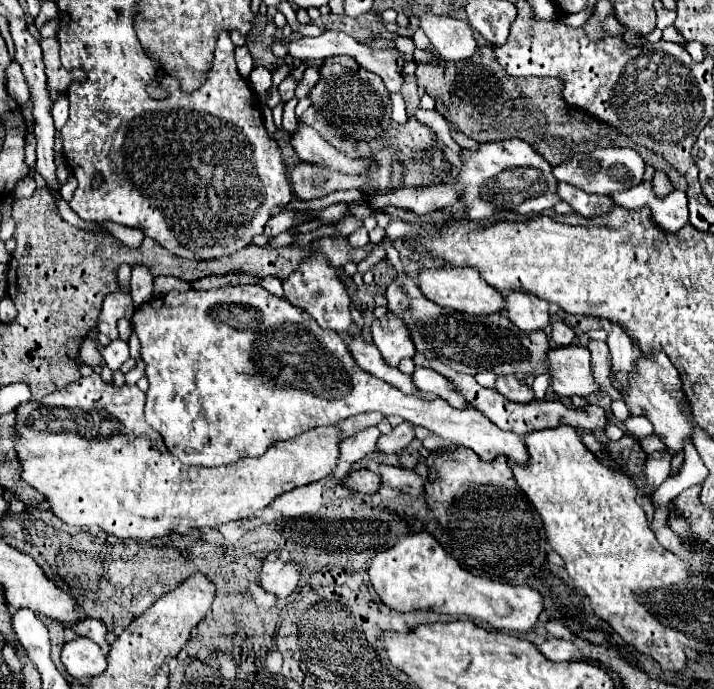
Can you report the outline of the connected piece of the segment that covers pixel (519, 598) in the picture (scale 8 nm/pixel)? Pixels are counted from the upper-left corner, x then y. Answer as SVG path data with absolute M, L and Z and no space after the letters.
M425 531L399 537L391 549L379 553L371 561L367 573L379 599L393 611L429 609L445 615L463 615L507 633L531 631L539 613L543 611L543 597L535 589L513 587L469 573L445 553L433 535Z

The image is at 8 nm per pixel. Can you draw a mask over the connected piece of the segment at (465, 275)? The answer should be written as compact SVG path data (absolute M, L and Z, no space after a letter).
M435 267L435 269L423 269L419 275L419 287L423 295L437 305L445 305L449 309L459 309L461 313L471 315L487 315L487 313L503 313L503 293L499 293L495 287L487 285L479 273L471 267Z

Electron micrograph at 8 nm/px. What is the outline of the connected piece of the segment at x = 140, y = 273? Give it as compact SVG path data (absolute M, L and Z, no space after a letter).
M135 265L131 273L131 297L135 307L145 303L153 293L153 273L145 265Z

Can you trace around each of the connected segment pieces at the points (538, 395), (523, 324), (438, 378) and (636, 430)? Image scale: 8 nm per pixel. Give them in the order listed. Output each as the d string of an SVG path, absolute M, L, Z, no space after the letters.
M537 375L535 381L533 381L533 391L535 391L535 399L543 399L545 397L545 391L549 387L549 375Z
M511 291L505 295L505 309L511 323L525 333L541 331L549 325L549 303L523 291Z
M417 367L413 373L413 381L419 389L435 393L437 397L445 399L449 405L453 405L455 409L467 409L467 401L463 401L463 395L455 389L455 385L451 385L451 381L447 381L441 373L433 371L433 369L425 369L425 367Z
M629 417L625 421L625 427L629 429L629 435L635 439L645 439L651 435L651 421L647 417Z

